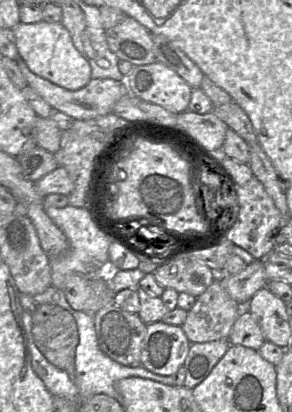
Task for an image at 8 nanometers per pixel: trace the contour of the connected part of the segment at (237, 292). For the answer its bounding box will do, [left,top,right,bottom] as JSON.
[218,260,268,305]

